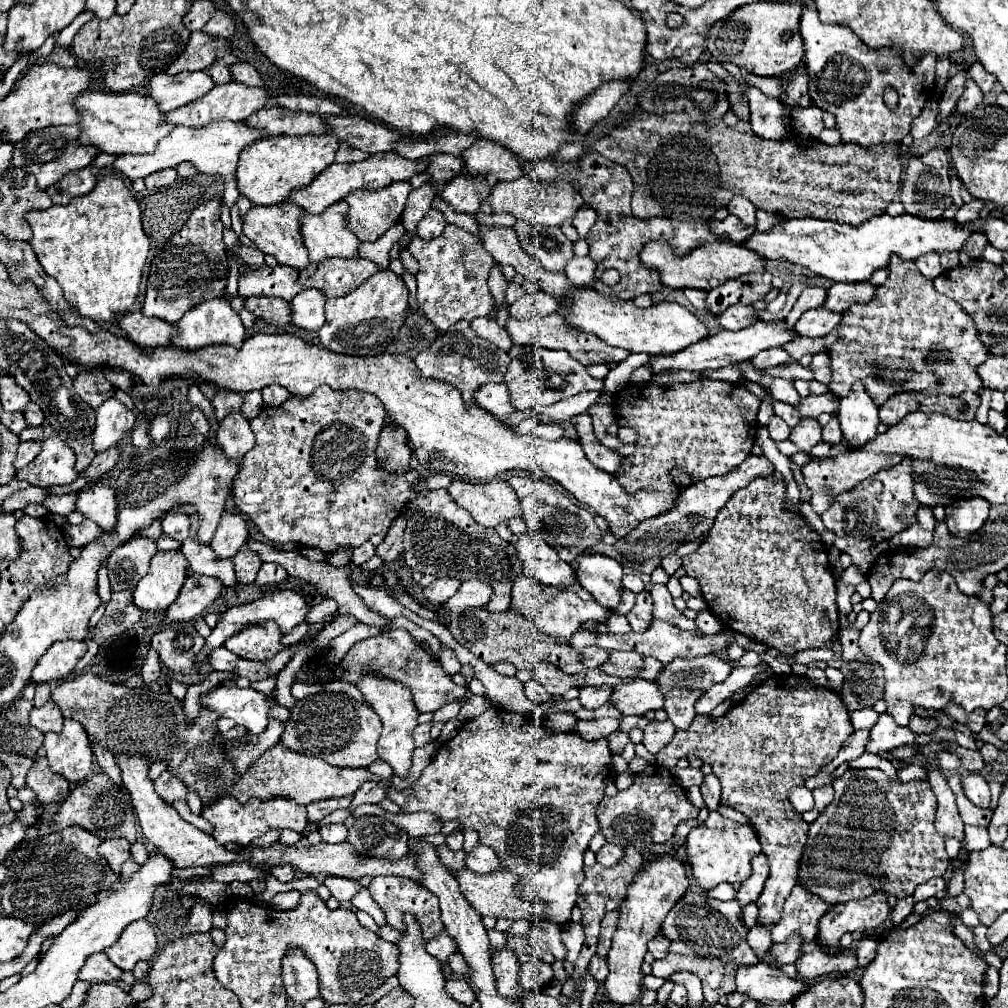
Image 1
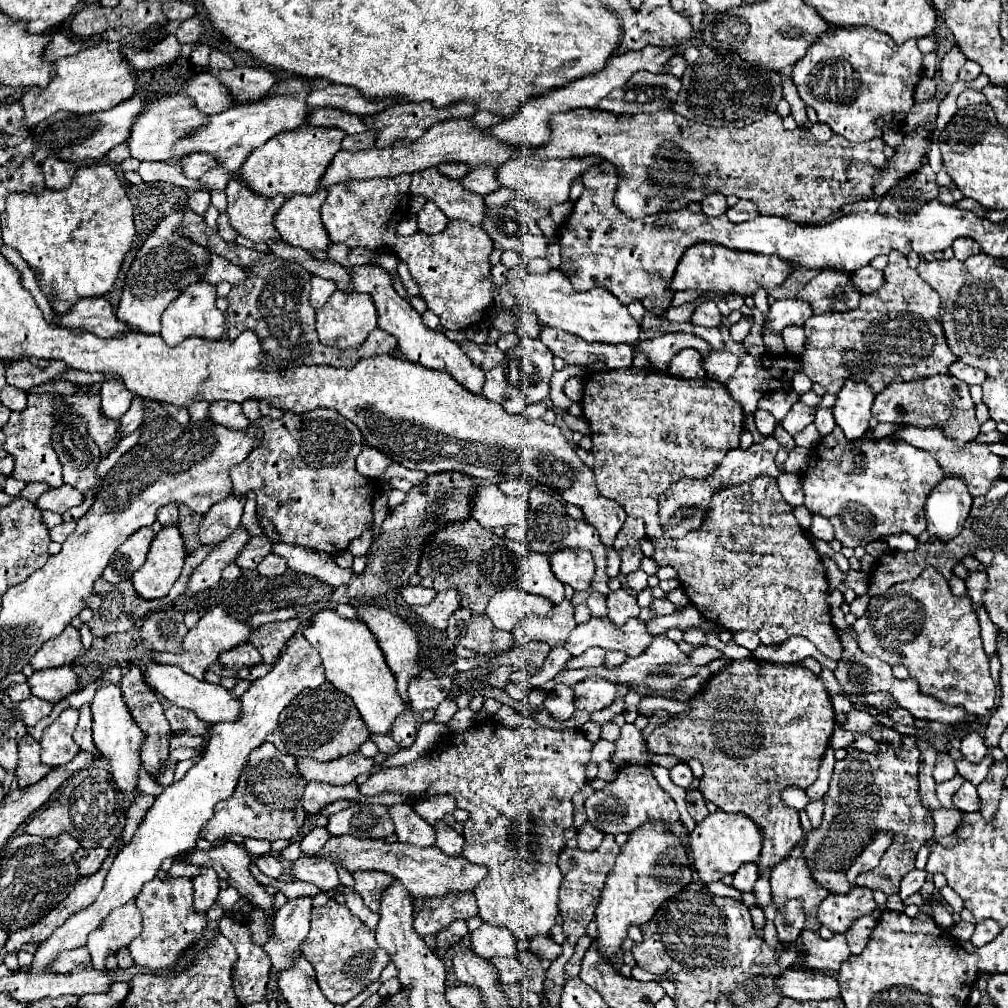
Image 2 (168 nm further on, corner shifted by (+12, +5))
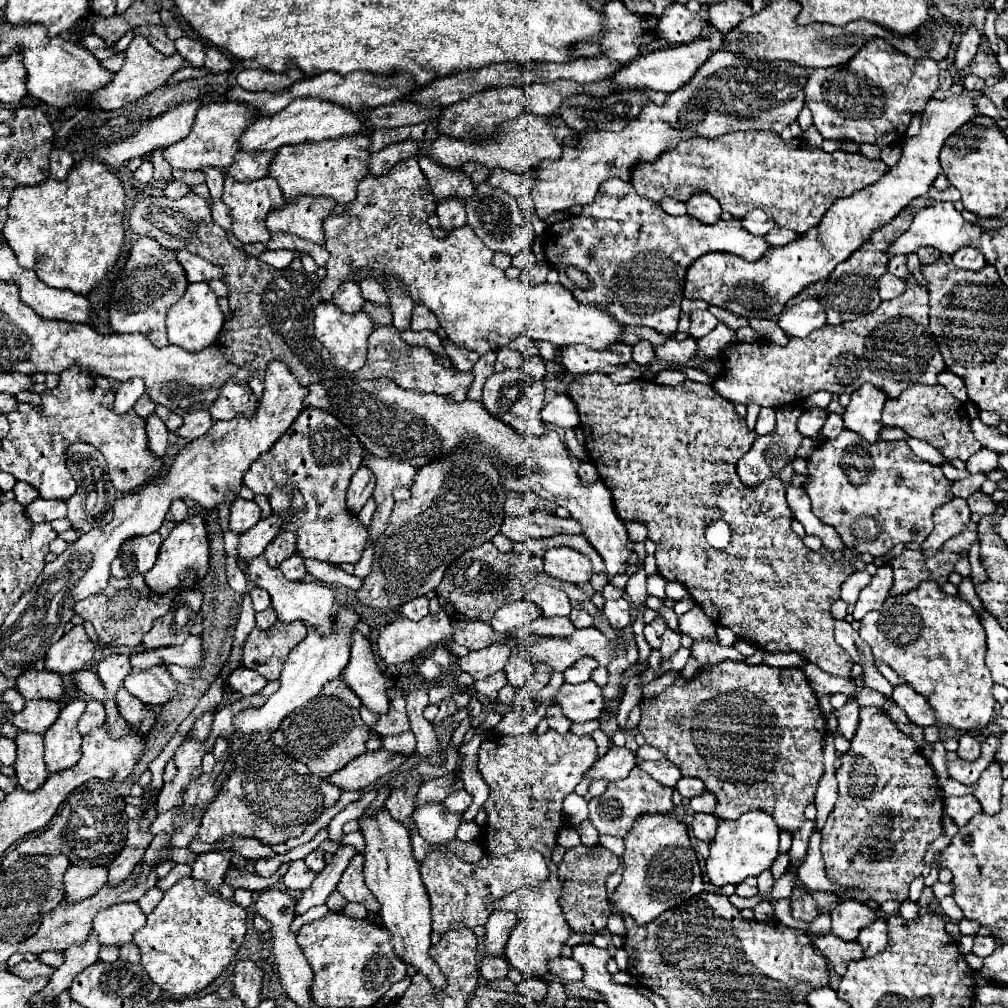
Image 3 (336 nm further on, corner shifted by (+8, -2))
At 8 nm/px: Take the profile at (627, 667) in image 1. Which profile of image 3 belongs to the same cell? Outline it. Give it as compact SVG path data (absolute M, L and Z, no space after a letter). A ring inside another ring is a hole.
M583 657L579 659L575 665L571 665L571 669L567 669L563 675L565 675L565 681L567 683L583 683L587 679L591 679L591 673L597 669L597 661L591 659L591 657Z

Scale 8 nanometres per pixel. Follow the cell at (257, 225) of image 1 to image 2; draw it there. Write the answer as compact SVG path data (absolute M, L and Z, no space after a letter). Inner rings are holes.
M239 172L231 174L225 194L227 194L227 214L237 234L253 242L267 242L279 238L279 232L273 226L273 218L277 210L283 206L285 196L265 198L255 194L239 178Z

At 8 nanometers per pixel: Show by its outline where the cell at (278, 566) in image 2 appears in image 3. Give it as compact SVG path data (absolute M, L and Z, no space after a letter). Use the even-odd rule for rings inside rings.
M293 555L293 557L289 557L287 561L283 561L283 563L279 565L279 571L283 573L283 577L293 579L293 581L303 579L305 573L307 573L305 567L303 567L303 557L301 557L301 555Z

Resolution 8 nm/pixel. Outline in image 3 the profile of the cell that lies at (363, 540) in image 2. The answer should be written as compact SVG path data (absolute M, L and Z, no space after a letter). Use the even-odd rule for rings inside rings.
M365 453L363 463L367 463L369 469L373 471L373 475L377 477L377 487L373 493L377 511L369 525L369 543L375 543L383 535L389 515L391 515L391 509L395 505L395 499L391 495L393 489L397 489L397 487L411 489L417 471L409 463L403 463L397 459L379 459L369 453Z

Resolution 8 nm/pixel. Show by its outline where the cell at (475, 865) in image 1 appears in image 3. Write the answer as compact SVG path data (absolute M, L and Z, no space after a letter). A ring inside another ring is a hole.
M425 803L413 811L419 835L431 845L447 845L455 839L455 831L461 825L459 815L445 813L441 803Z

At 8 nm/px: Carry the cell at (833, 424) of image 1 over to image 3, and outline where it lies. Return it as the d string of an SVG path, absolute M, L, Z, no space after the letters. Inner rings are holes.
M829 413L827 421L825 421L823 429L821 429L821 435L823 435L825 439L833 439L833 437L837 437L837 435L841 433L841 429L843 429L841 415L837 415L837 413Z

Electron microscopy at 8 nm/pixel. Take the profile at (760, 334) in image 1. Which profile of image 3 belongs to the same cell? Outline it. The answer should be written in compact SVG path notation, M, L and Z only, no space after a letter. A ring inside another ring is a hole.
M805 299L781 313L781 329L791 337L807 337L825 323L825 311L817 299Z

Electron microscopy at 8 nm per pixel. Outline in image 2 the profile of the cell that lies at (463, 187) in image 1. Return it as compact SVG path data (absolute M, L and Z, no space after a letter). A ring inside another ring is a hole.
M481 164L477 168L473 168L467 178L463 178L463 186L469 190L469 192L475 192L475 194L491 194L495 190L499 190L499 180L495 176L495 166L491 164Z

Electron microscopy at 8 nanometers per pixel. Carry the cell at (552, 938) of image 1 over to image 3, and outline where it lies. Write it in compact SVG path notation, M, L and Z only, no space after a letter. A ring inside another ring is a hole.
M557 957L549 961L549 971L565 981L579 981L583 977L583 969L579 969L579 963L567 957Z

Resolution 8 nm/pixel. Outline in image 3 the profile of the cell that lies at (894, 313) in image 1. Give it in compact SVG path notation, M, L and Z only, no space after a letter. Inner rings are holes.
M913 273L905 277L907 289L903 295L891 299L891 301L881 301L881 305L863 317L857 317L855 321L847 321L843 325L823 325L823 329L815 329L811 335L805 339L795 339L791 337L789 345L779 347L769 341L755 341L755 343L733 343L721 353L721 359L725 363L723 375L717 379L717 393L725 397L731 403L757 403L761 407L781 407L789 405L795 401L807 399L815 391L829 391L835 395L841 393L853 393L865 383L873 383L875 387L883 389L887 397L897 397L907 389L909 385L935 385L937 375L943 373L945 361L939 353L937 341L933 333L929 331L929 291L917 279Z

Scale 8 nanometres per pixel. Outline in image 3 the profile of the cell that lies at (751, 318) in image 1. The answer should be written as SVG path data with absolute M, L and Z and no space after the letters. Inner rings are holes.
M695 311L691 313L691 329L689 335L695 339L701 339L703 335L707 335L709 331L713 331L717 327L717 317L711 315L709 311Z

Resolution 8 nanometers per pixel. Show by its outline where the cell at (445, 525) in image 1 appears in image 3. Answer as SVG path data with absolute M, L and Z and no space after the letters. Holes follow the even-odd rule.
M491 541L475 549L467 549L461 557L457 557L445 573L441 585L437 585L435 593L441 607L447 611L451 619L461 621L485 621L489 623L493 613L503 607L503 603L521 599L525 593L533 589L537 583L547 583L547 573L543 571L543 559L537 555L525 553L501 553Z

